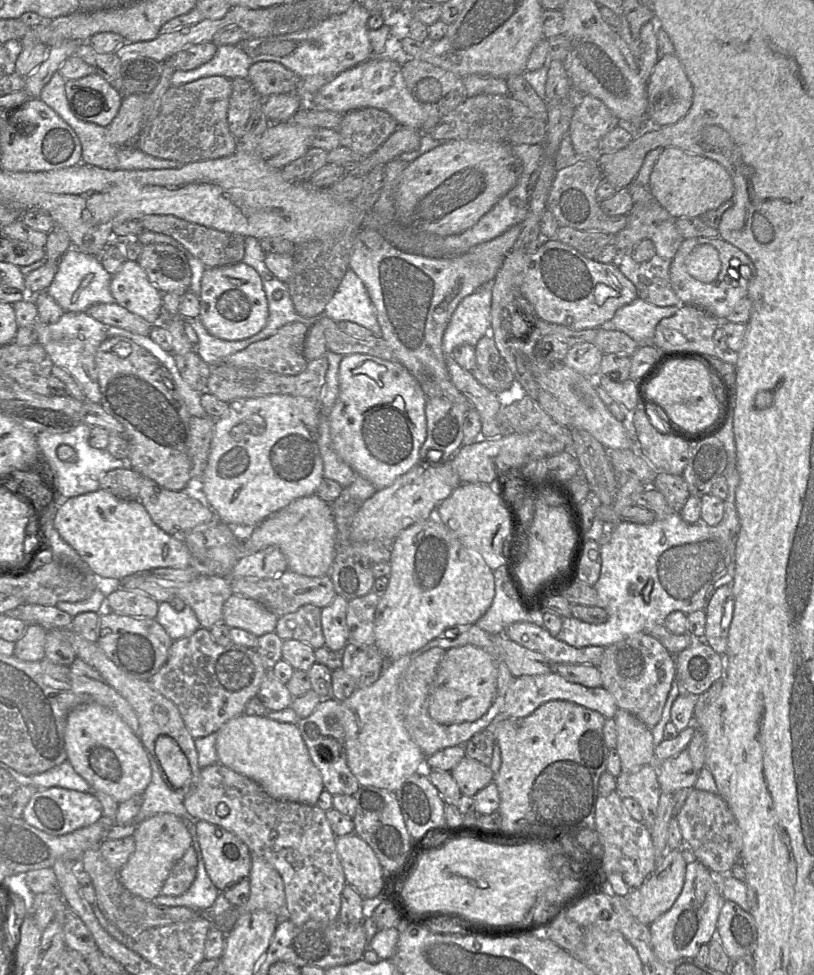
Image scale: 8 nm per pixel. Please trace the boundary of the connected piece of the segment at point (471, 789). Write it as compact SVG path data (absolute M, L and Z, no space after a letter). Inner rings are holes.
M465 756L451 771L460 792L464 796L474 797L494 779L489 766Z

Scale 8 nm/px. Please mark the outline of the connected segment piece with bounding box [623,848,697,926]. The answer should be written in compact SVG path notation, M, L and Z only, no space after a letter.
M687 848L667 850L658 860L657 867L644 883L623 897L625 898L625 907L640 923L647 926L652 924L675 903L684 885L686 866L693 861L697 860Z

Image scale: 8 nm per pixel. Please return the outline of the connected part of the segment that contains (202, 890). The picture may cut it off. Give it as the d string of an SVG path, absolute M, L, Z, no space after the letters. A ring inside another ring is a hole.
M183 820L192 837L191 846L196 851L197 872L194 882L187 892L180 896L159 895L152 902L167 907L187 907L195 912L207 912L215 903L220 892L208 877L198 844L196 827L190 820Z

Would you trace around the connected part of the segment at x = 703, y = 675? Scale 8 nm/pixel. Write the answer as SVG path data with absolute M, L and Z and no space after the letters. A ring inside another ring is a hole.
M696 639L686 649L675 655L676 680L682 691L699 696L725 673L725 658L703 639Z

